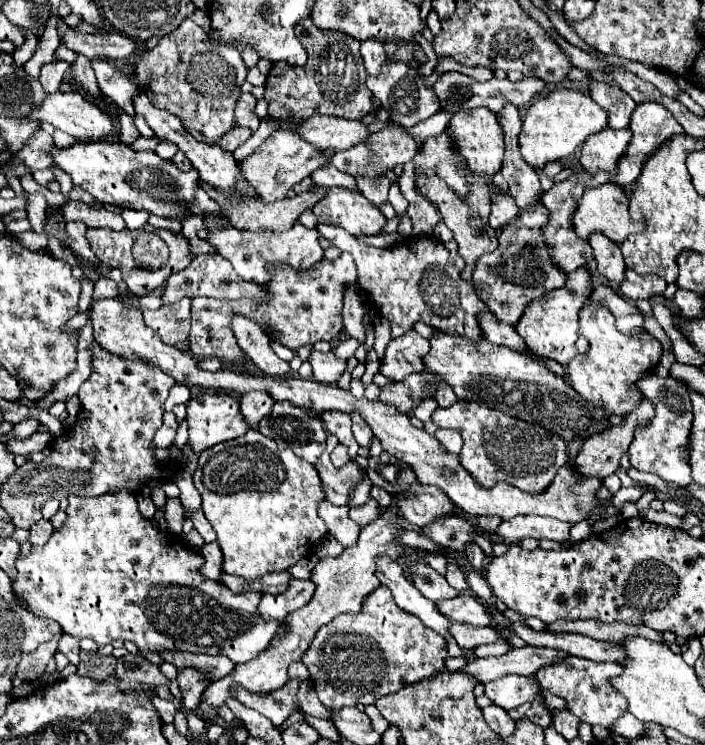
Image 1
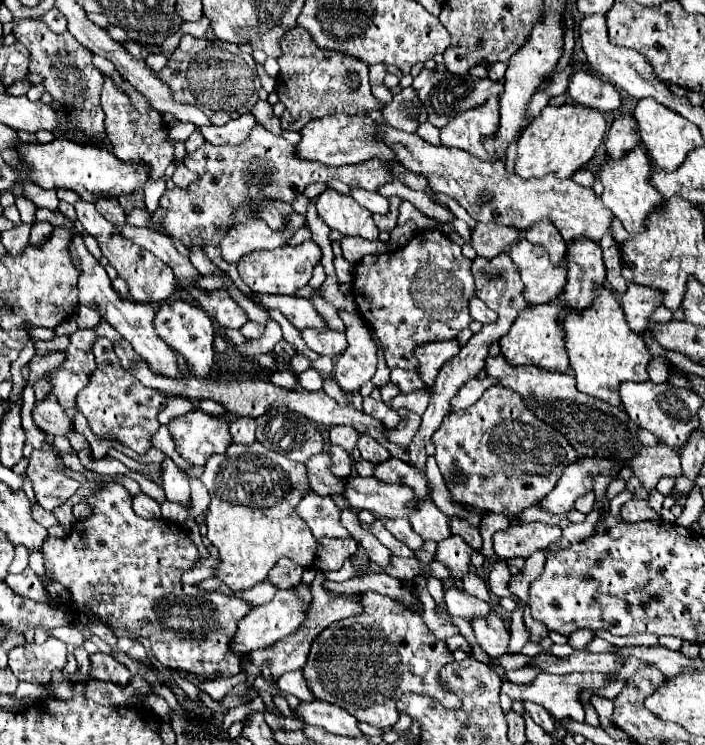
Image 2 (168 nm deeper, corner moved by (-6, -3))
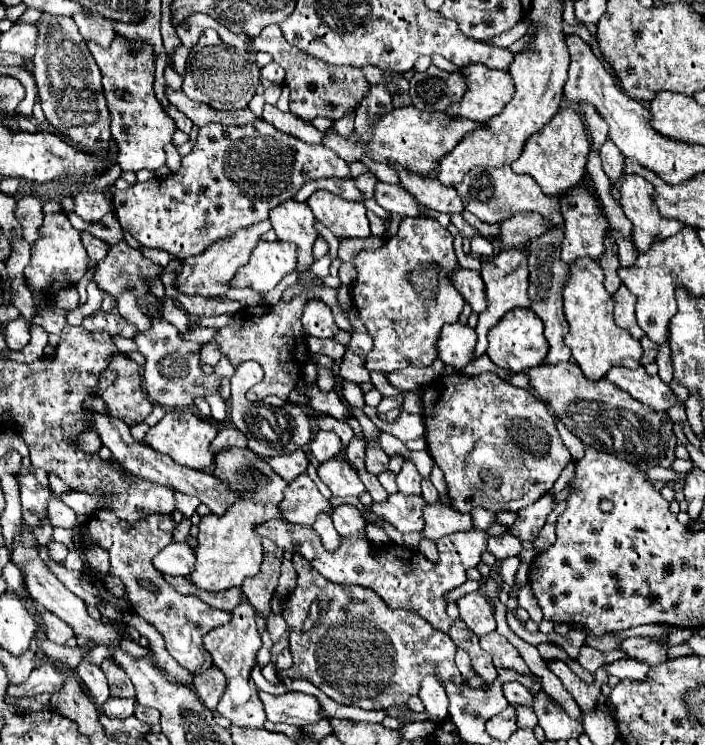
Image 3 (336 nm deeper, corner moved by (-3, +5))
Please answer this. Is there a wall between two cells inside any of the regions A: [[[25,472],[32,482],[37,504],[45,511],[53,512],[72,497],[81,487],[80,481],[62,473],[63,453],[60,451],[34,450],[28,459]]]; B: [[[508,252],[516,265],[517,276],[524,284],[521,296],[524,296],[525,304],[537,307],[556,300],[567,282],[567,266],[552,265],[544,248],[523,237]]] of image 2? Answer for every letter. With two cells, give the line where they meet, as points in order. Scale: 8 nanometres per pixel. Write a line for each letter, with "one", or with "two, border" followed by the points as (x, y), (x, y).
A: one
B: one

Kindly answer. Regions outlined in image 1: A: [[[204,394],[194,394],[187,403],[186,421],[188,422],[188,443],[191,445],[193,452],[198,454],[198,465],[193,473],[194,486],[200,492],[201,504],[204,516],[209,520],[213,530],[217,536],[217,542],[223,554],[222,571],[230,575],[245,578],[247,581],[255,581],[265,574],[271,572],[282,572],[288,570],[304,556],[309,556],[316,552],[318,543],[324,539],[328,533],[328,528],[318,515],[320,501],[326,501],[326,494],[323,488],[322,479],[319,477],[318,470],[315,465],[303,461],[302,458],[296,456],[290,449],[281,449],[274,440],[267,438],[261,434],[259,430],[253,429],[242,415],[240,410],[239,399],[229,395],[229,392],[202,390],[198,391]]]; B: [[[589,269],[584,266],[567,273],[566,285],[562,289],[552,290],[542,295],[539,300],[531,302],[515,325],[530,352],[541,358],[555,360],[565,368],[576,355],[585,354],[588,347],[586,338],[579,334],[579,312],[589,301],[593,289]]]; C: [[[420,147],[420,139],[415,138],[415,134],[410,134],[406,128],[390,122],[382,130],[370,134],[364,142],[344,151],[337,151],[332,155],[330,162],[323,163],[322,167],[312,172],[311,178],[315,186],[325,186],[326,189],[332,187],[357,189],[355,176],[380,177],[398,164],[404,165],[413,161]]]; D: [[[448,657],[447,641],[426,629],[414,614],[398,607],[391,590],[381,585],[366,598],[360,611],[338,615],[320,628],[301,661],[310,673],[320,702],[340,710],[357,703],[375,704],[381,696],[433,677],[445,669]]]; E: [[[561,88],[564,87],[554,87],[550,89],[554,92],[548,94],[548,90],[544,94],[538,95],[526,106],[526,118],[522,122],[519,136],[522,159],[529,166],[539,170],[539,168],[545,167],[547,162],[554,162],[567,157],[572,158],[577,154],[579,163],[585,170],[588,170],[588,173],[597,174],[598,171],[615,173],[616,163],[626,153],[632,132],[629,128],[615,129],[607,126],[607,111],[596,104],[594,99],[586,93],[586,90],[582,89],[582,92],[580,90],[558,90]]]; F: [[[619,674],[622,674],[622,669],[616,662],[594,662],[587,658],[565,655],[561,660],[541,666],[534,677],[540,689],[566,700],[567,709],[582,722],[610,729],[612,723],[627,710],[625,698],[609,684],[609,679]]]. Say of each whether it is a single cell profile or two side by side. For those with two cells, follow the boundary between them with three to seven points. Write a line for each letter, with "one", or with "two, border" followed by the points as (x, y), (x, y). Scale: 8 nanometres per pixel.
A: two, border (251, 427), (239, 437), (218, 442), (205, 449), (199, 455)
B: one
C: two, border (330, 163), (342, 170), (354, 177)
D: one
E: two, border (607, 126), (591, 134), (580, 145), (577, 154)
F: one

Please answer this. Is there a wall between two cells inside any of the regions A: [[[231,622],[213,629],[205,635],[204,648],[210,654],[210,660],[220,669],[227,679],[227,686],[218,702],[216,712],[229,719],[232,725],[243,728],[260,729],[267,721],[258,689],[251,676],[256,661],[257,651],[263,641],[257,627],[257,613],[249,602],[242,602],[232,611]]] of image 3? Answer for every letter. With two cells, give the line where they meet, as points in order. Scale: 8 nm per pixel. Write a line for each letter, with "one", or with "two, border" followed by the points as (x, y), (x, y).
A: one

